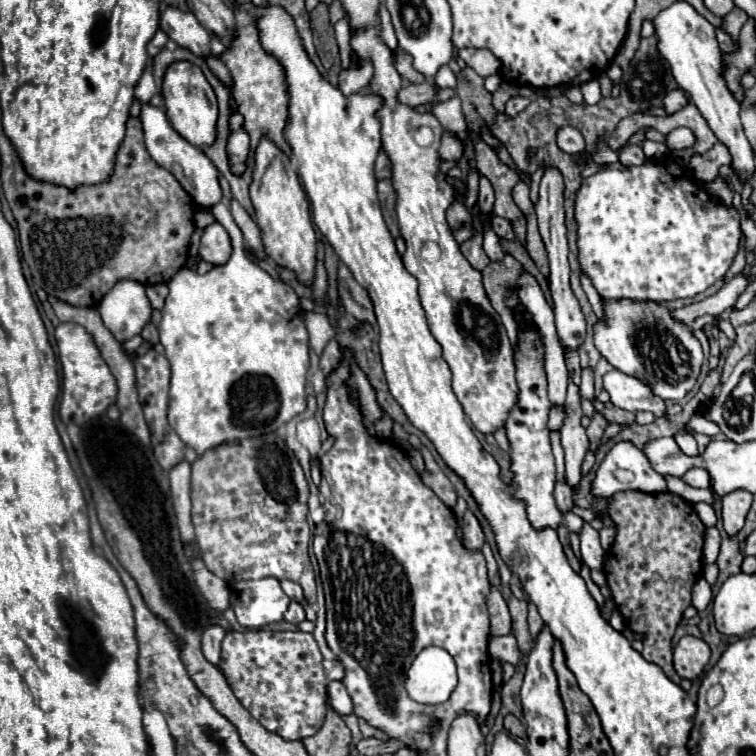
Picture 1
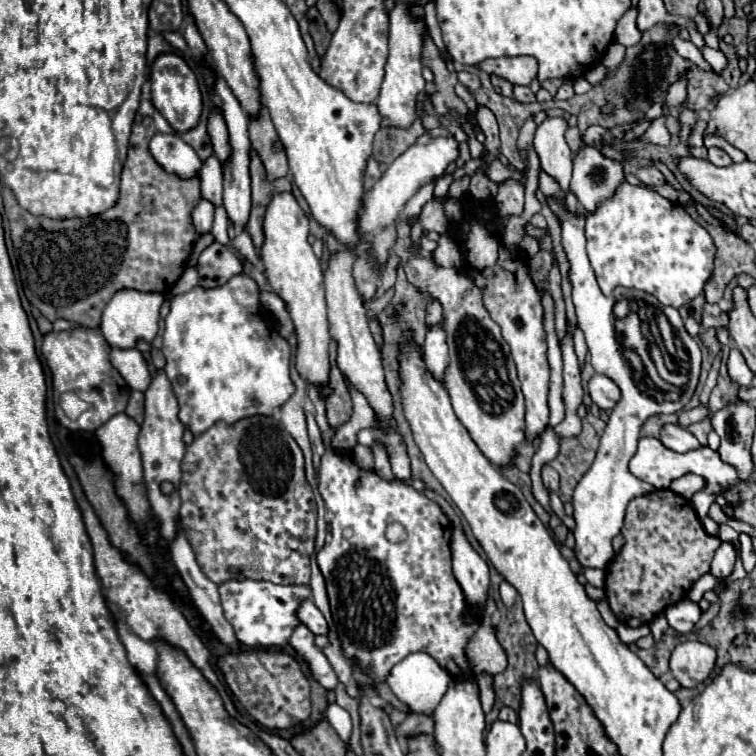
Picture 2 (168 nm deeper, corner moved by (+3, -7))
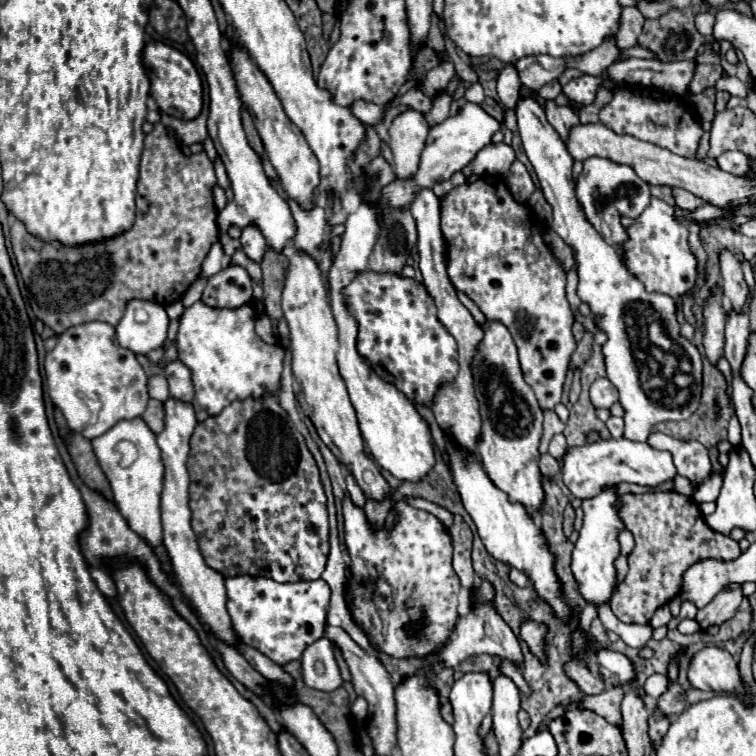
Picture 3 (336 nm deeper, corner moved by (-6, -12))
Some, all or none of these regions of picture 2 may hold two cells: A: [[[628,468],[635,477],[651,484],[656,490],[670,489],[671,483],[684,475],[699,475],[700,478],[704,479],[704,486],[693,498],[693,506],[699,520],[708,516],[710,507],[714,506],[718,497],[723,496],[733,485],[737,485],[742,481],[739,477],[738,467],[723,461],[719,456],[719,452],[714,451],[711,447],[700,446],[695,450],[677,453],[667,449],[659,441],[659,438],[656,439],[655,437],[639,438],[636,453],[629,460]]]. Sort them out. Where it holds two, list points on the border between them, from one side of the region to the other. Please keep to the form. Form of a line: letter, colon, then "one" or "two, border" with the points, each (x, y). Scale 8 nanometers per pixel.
A: one

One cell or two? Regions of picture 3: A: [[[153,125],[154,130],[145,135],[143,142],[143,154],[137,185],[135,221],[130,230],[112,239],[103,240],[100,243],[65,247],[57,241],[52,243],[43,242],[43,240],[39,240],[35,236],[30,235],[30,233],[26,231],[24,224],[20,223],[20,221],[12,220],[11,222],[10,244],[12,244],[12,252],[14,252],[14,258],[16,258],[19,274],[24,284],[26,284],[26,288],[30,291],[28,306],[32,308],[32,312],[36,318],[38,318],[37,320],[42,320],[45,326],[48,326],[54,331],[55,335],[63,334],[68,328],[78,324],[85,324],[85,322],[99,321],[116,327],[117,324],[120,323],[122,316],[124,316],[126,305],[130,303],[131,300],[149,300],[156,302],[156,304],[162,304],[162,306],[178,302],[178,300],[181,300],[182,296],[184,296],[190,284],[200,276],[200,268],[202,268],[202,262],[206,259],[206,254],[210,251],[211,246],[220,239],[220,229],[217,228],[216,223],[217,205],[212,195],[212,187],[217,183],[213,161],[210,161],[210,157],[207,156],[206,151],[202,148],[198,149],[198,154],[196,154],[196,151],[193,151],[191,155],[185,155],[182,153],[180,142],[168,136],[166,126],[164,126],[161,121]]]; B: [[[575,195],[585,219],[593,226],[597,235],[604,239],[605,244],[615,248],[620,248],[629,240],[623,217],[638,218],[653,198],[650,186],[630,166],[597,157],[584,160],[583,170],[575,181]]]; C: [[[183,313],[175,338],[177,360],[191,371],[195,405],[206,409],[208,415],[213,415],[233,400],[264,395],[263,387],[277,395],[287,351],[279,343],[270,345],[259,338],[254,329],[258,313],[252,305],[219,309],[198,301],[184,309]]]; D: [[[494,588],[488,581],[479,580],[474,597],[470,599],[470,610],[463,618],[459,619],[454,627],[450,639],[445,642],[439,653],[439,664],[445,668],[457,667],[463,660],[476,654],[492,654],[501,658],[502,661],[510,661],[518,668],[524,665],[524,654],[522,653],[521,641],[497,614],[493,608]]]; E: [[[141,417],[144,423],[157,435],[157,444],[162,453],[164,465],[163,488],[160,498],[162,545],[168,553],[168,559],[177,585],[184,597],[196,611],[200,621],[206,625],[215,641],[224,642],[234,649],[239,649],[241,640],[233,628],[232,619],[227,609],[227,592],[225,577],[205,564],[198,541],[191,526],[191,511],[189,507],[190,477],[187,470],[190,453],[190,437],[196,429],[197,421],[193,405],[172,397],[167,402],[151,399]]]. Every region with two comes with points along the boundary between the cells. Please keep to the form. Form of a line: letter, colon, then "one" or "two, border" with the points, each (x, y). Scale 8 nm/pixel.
A: one
B: one
C: one
D: one
E: two, border (164, 403), (164, 426), (157, 435)

